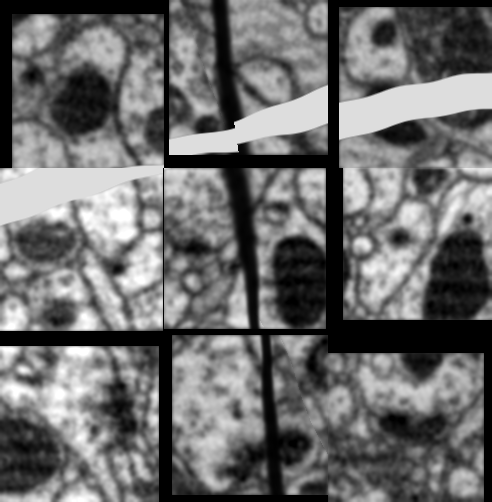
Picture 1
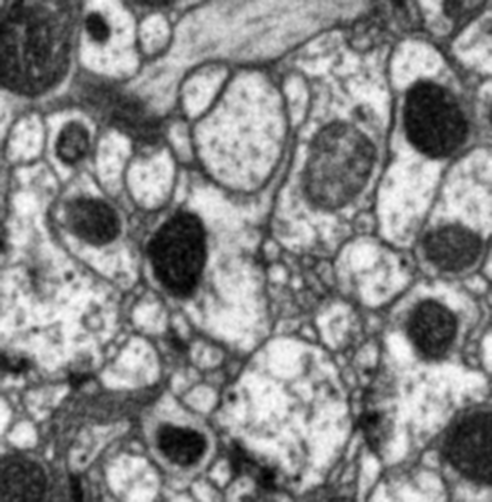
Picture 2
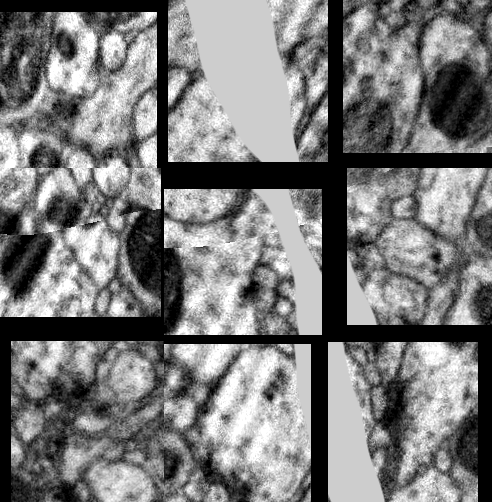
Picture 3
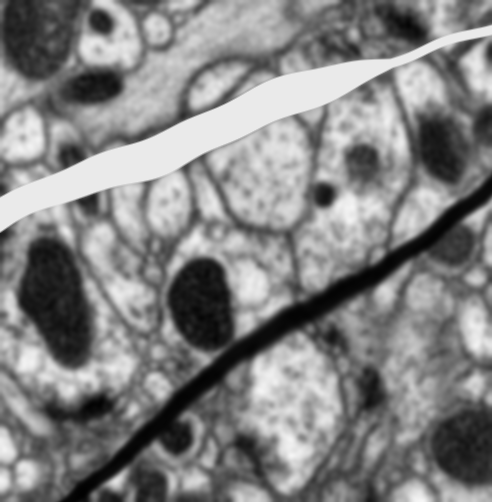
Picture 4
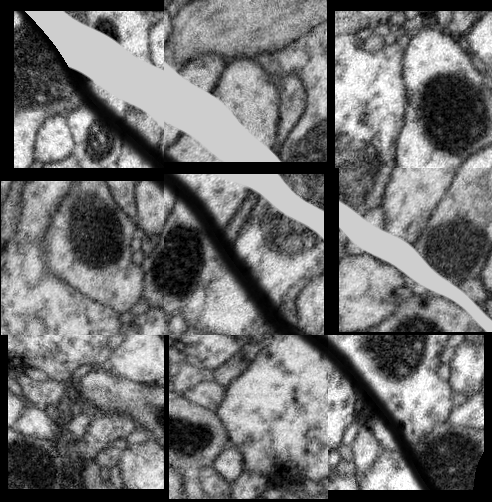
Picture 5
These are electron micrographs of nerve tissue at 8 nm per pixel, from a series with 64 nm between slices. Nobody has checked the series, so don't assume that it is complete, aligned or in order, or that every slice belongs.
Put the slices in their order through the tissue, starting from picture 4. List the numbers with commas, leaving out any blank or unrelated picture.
4, 1, 3, 2, 5

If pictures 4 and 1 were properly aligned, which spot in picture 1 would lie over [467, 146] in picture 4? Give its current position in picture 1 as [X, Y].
[54, 101]

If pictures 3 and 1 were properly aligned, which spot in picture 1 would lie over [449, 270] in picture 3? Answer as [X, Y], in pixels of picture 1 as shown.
[105, 282]

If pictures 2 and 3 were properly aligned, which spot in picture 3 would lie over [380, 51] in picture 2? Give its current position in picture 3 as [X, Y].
[415, 28]

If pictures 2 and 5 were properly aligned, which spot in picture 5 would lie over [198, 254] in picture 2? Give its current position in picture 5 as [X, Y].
[198, 264]

